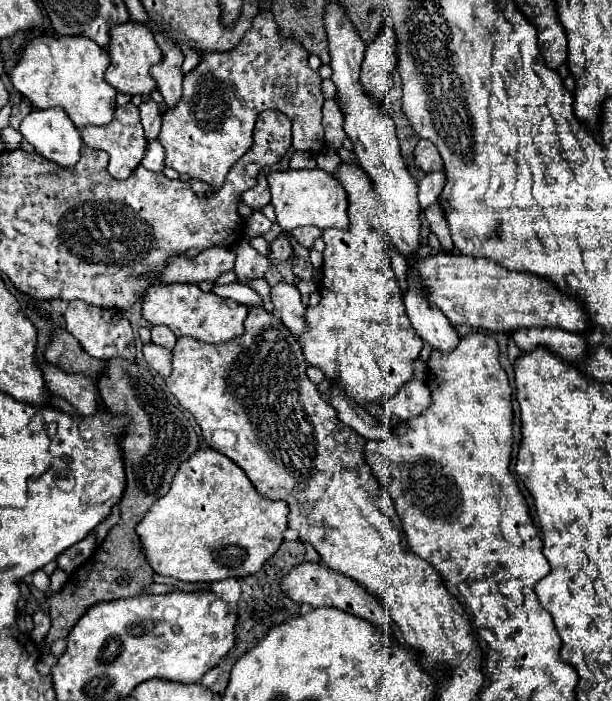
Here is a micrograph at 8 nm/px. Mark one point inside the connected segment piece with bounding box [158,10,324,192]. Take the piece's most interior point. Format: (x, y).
(210, 128)

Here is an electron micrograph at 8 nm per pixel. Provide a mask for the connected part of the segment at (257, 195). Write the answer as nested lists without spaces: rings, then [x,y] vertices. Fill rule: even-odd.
[[[268,170],[260,172],[258,174],[258,184],[254,188],[246,190],[240,196],[240,201],[246,206],[250,206],[252,210],[258,210],[260,206],[270,202],[270,190],[268,190],[268,182],[266,182],[266,174],[268,174]]]

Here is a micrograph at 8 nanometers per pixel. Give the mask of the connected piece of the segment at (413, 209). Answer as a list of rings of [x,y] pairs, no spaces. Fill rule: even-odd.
[[[336,2],[328,4],[328,14],[326,14],[326,32],[328,32],[328,44],[330,44],[330,68],[332,68],[332,82],[338,88],[338,102],[340,102],[340,110],[344,114],[344,132],[346,136],[352,140],[354,144],[354,154],[358,158],[358,164],[366,170],[366,174],[374,180],[378,194],[382,196],[384,208],[382,208],[382,226],[386,228],[392,244],[398,248],[398,252],[406,258],[408,266],[414,266],[418,262],[416,258],[416,250],[420,246],[420,202],[418,202],[418,184],[416,180],[410,176],[402,156],[400,156],[400,148],[398,148],[398,138],[396,138],[396,128],[394,122],[390,120],[390,116],[384,116],[380,110],[380,102],[376,102],[374,98],[368,98],[368,92],[364,90],[364,86],[360,84],[360,66],[364,60],[364,42],[360,42],[360,36],[356,34],[356,30],[352,30],[352,22],[348,22],[348,18],[344,18],[344,10],[340,10],[340,6],[336,6]]]

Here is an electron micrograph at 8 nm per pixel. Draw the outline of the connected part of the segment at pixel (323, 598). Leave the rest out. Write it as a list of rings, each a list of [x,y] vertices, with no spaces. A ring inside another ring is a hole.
[[[304,562],[304,564],[298,564],[296,568],[290,570],[288,576],[284,576],[284,592],[300,602],[300,604],[310,604],[312,608],[324,608],[324,606],[332,606],[332,608],[340,608],[344,612],[350,612],[350,614],[356,614],[368,622],[374,622],[376,626],[384,626],[386,624],[386,632],[388,634],[394,634],[394,626],[392,626],[392,620],[388,618],[388,612],[384,610],[382,602],[374,596],[370,596],[356,580],[324,566],[322,562]]]

